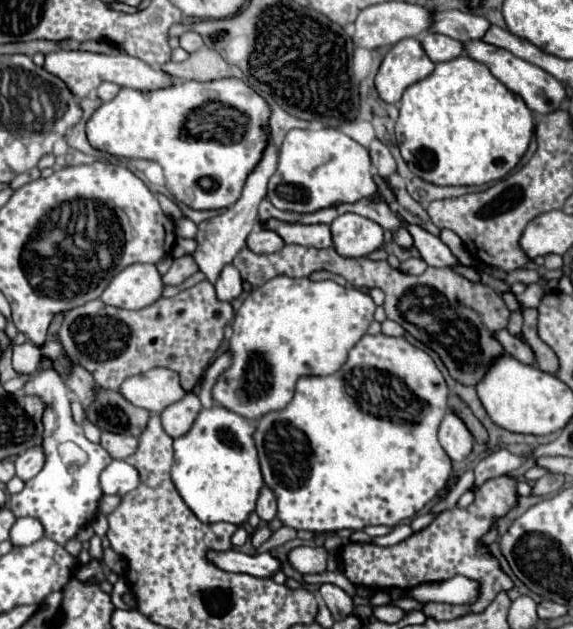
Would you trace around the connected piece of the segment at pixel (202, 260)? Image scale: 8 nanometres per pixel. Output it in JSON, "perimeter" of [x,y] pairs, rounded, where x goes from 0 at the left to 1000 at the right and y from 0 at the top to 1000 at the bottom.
{"perimeter":[[[469,227],[469,234],[462,237],[462,246],[455,253],[455,259],[435,278],[435,285],[431,285],[431,291],[424,297],[421,316],[410,326],[403,326],[400,332],[393,332],[386,342],[379,342],[375,348],[361,348],[361,351],[347,355],[344,396],[337,402],[337,412],[344,415],[351,434],[358,434],[358,440],[361,440],[365,450],[375,450],[379,437],[386,434],[386,428],[393,421],[400,421],[407,415],[407,409],[428,393],[431,374],[449,358],[449,329],[452,329],[455,316],[466,310],[466,291],[469,291],[469,281],[476,278],[480,269],[483,269],[483,237],[480,237],[476,227]]]}

